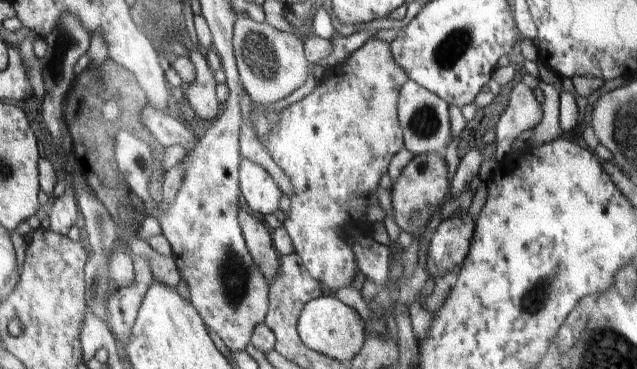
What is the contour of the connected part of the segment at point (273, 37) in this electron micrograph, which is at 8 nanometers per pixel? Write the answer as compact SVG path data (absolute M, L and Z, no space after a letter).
M250 18L235 22L232 39L235 61L244 92L254 104L267 106L304 86L310 64L299 38L301 33L279 31L267 21L259 23Z

